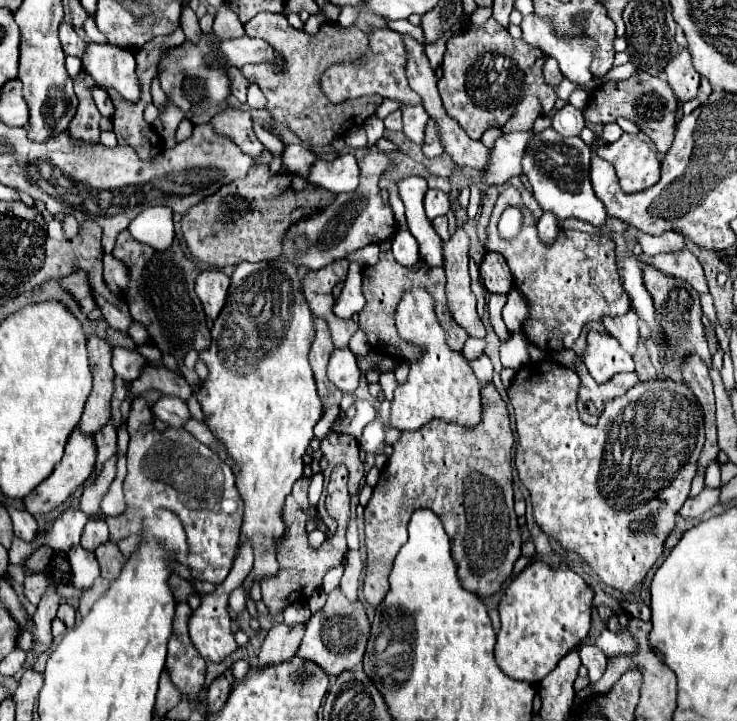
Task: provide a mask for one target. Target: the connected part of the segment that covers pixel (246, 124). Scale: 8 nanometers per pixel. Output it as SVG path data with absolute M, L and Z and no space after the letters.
M226 107L212 117L212 123L218 133L230 135L234 143L238 143L238 147L242 147L242 151L246 151L250 157L258 157L260 151L264 151L264 145L254 133L252 115L248 111Z

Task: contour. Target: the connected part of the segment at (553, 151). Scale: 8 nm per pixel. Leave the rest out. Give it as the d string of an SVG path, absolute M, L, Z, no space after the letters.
M546 127L530 137L530 143L522 157L522 171L528 177L532 195L536 197L542 211L552 211L558 221L574 217L588 221L594 227L604 225L608 215L590 183L590 155L590 147L580 137L566 139L552 127Z

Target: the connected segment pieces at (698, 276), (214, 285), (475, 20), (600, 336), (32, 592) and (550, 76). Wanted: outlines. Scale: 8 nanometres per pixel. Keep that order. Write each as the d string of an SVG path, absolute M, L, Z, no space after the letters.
M688 249L680 251L680 253L660 253L656 257L646 257L644 253L640 253L636 259L640 263L652 265L654 269L662 271L664 275L688 281L694 287L694 291L698 291L700 295L708 293L708 285L706 285L702 265L698 263L698 259Z
M202 271L196 279L196 293L208 319L216 319L226 303L230 277L222 271Z
M478 8L475 11L470 16L472 18L470 25L475 27L481 27L492 16L491 8Z
M588 331L586 343L588 345L582 355L582 361L586 363L594 381L602 383L604 379L612 379L616 373L634 371L634 361L630 353L624 351L620 343L614 341L608 333Z
M28 573L24 579L24 593L32 605L38 605L46 587L48 587L48 579L44 573Z
M550 57L550 59L544 63L544 79L546 79L546 83L548 83L550 87L556 87L556 85L560 83L560 79L562 79L562 73L560 73L558 63L556 63L554 57Z

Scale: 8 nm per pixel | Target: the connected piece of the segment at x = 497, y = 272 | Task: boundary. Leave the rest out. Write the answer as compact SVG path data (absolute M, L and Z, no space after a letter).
M486 253L480 265L480 277L490 293L508 293L514 287L506 259L496 253Z

